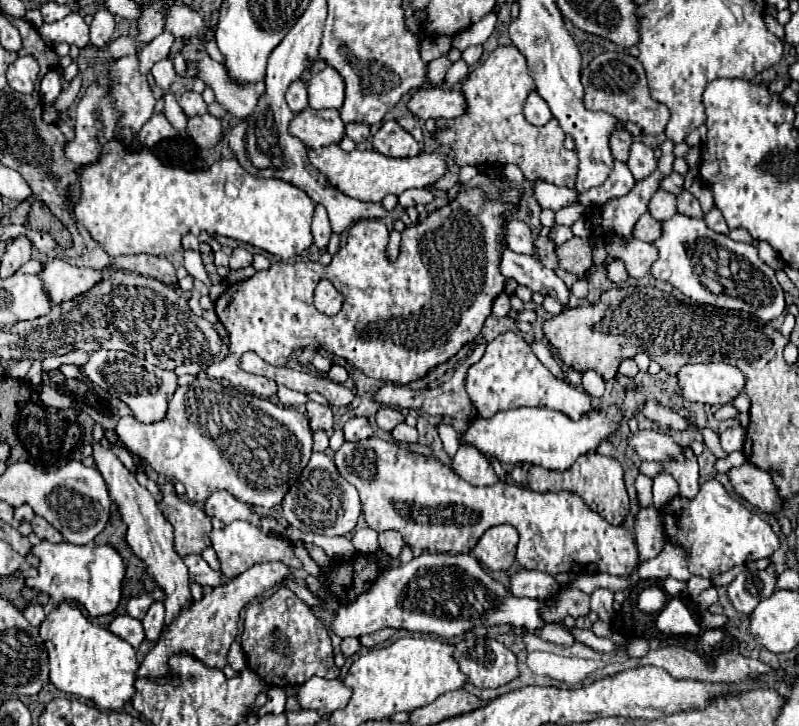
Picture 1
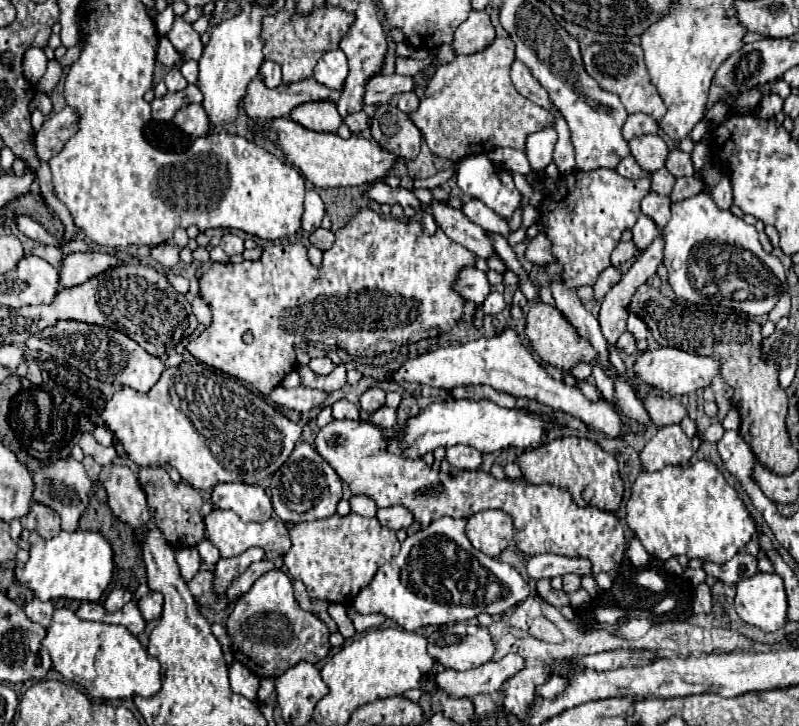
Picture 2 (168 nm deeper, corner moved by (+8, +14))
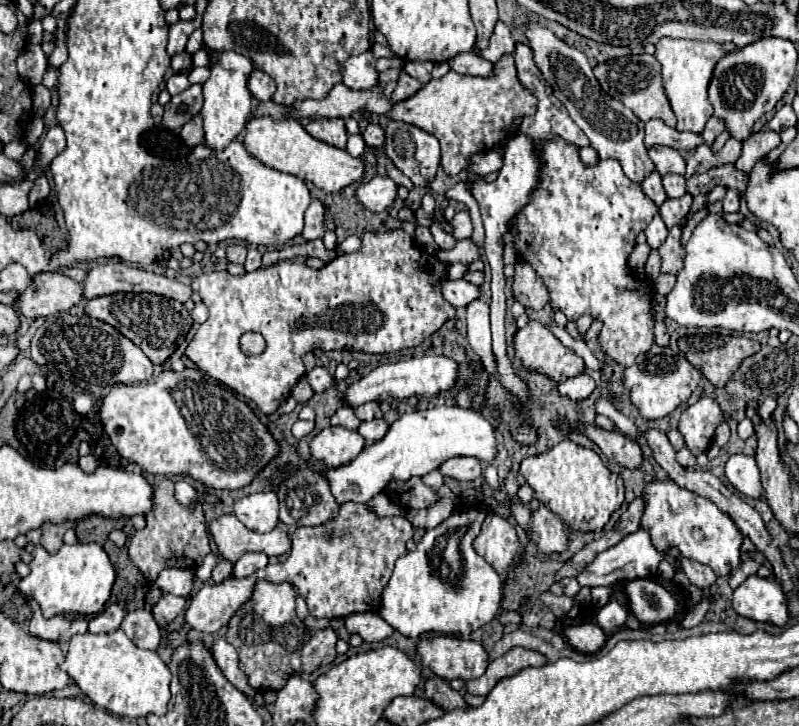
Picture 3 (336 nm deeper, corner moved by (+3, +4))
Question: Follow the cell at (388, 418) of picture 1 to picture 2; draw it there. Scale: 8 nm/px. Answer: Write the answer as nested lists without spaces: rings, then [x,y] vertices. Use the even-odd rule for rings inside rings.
[[[373,386],[373,388],[369,388],[367,392],[363,392],[359,404],[361,404],[363,410],[373,412],[373,410],[377,410],[377,408],[381,408],[381,406],[385,404],[385,392],[383,392],[381,388]]]

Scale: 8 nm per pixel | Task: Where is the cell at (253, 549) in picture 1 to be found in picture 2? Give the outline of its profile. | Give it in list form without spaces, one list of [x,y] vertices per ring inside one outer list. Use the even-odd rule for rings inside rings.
[[[213,508],[213,512],[205,518],[205,526],[207,526],[207,538],[217,546],[217,550],[221,552],[221,558],[237,556],[237,554],[241,554],[241,552],[245,552],[247,548],[253,548],[253,546],[259,546],[265,552],[275,550],[277,554],[285,554],[291,546],[285,522],[275,520],[275,518],[269,518],[267,522],[253,524],[253,522],[243,522],[233,510]]]

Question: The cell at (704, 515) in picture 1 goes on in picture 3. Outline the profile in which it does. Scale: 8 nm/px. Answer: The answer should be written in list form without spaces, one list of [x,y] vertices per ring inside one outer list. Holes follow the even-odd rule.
[[[670,478],[644,484],[642,498],[644,510],[640,526],[650,532],[652,544],[658,548],[658,552],[666,554],[670,548],[678,548],[682,556],[710,566],[716,576],[728,576],[740,566],[740,546],[744,536],[734,520],[714,502],[674,484]]]

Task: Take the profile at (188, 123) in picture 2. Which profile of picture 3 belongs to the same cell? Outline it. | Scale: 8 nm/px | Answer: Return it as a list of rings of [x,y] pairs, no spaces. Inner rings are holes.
[[[194,116],[190,122],[186,122],[180,130],[182,140],[188,146],[198,146],[204,144],[204,128],[202,128],[202,116]]]

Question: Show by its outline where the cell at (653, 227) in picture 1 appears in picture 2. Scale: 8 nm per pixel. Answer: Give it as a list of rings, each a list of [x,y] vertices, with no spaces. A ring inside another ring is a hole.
[[[649,192],[641,202],[641,212],[653,218],[659,228],[663,228],[671,218],[671,198]]]

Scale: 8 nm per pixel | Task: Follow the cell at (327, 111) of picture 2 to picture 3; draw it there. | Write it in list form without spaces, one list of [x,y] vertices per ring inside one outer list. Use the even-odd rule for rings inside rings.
[[[322,118],[322,120],[310,120],[304,128],[316,140],[322,140],[322,142],[332,144],[336,148],[346,148],[348,134],[346,134],[342,118],[334,118],[334,120],[326,120],[326,118]]]

